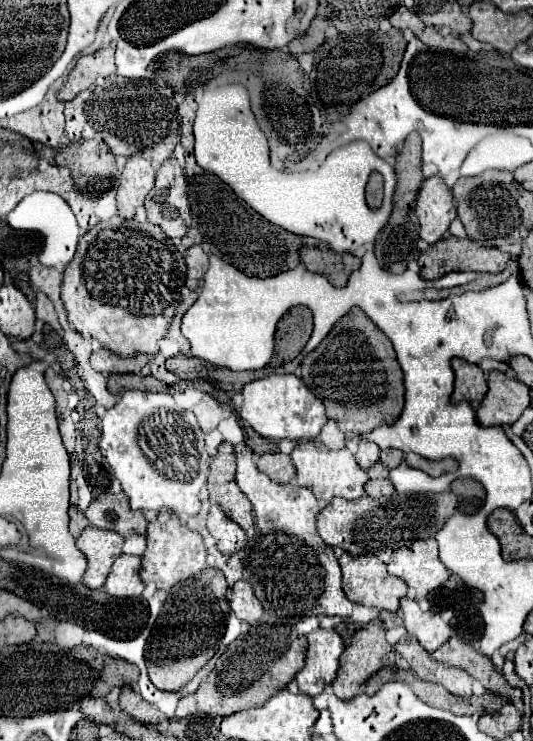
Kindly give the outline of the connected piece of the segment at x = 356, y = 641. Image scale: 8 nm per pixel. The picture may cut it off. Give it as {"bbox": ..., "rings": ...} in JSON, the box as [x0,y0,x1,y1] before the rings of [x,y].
{"bbox":[331,619,395,699],"rings":[[[373,619],[369,621],[367,625],[359,627],[355,631],[355,635],[351,637],[351,643],[345,647],[343,651],[343,657],[341,657],[341,667],[339,667],[339,673],[335,677],[335,681],[331,683],[333,687],[333,693],[341,699],[349,699],[353,697],[355,693],[359,693],[359,687],[375,673],[379,671],[381,667],[385,665],[393,665],[395,663],[395,647],[385,639],[385,627],[383,627],[383,621],[381,619]]]}

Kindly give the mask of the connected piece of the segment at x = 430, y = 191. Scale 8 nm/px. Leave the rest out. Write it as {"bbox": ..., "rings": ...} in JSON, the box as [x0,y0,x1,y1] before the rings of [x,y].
{"bbox":[415,179,457,243],"rings":[[[423,179],[415,199],[415,215],[421,225],[419,235],[427,243],[435,243],[447,233],[457,213],[453,195],[443,179]]]}

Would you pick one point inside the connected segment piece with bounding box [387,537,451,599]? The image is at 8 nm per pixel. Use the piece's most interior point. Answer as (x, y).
(418, 565)

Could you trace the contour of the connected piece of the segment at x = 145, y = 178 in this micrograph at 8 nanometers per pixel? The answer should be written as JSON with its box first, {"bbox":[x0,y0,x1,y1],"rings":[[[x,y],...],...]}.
{"bbox":[117,157,155,219],"rings":[[[131,157],[119,177],[117,207],[123,219],[131,219],[135,209],[143,205],[143,199],[155,185],[155,169],[145,157]]]}

